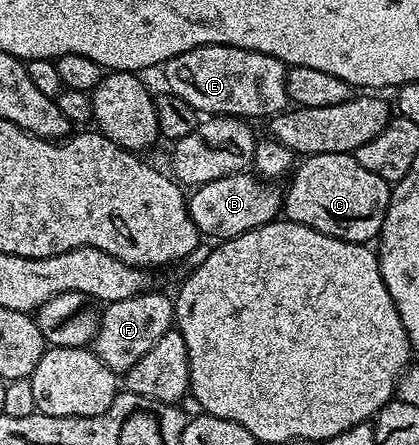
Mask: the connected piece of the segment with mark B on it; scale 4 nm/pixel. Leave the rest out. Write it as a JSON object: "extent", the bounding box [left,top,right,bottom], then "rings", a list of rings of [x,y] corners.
{"extent":[187,170,285,242],"rings":[[[247,170],[205,182],[187,196],[189,218],[193,218],[193,226],[197,226],[200,237],[212,236],[215,242],[232,240],[257,226],[265,226],[283,212],[285,192],[279,186]]]}

